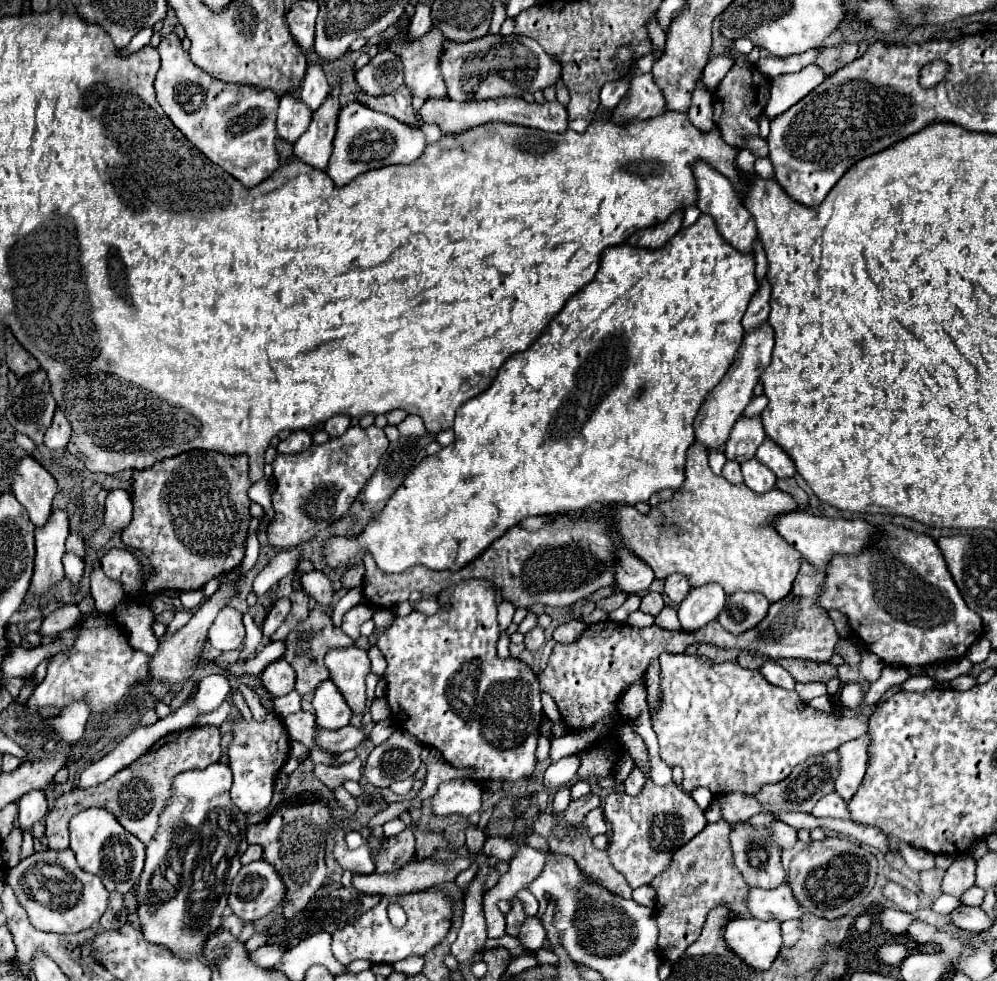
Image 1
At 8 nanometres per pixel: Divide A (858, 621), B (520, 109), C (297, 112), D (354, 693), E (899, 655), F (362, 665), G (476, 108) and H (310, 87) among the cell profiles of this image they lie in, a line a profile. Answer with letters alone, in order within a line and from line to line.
A E
B G
C
D F
H

